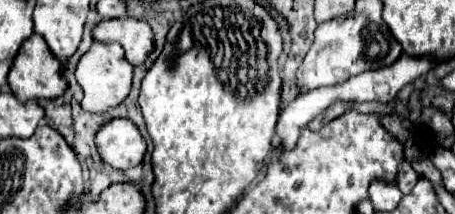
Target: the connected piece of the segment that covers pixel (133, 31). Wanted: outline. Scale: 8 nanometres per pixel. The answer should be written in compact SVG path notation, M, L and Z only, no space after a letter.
M120 18L120 20L102 20L94 28L94 40L98 42L120 42L126 50L126 60L132 66L144 64L148 54L154 48L152 30L148 22L136 18Z

